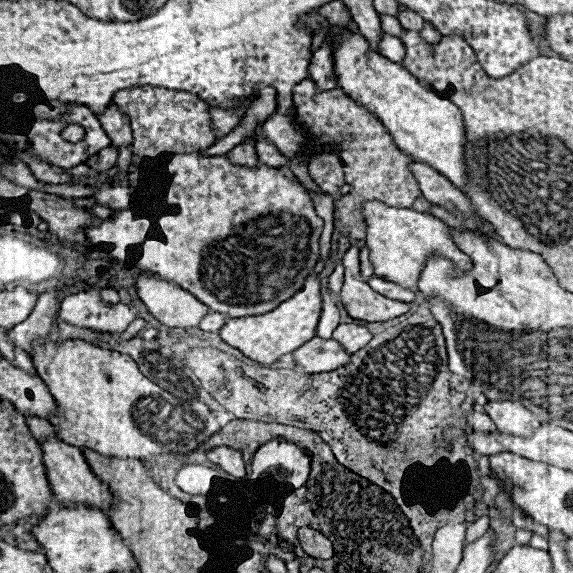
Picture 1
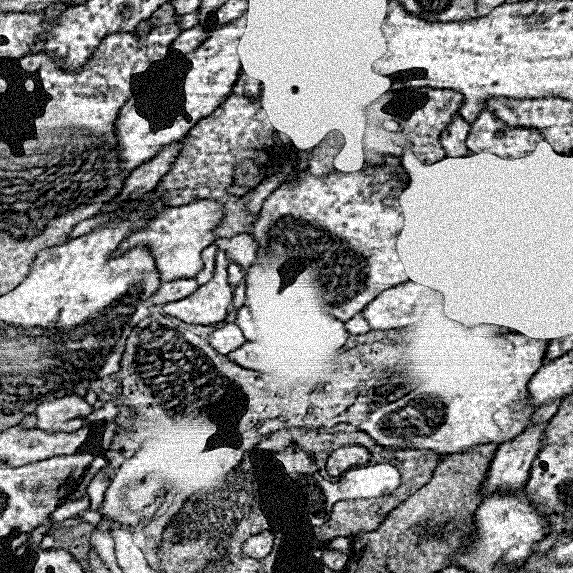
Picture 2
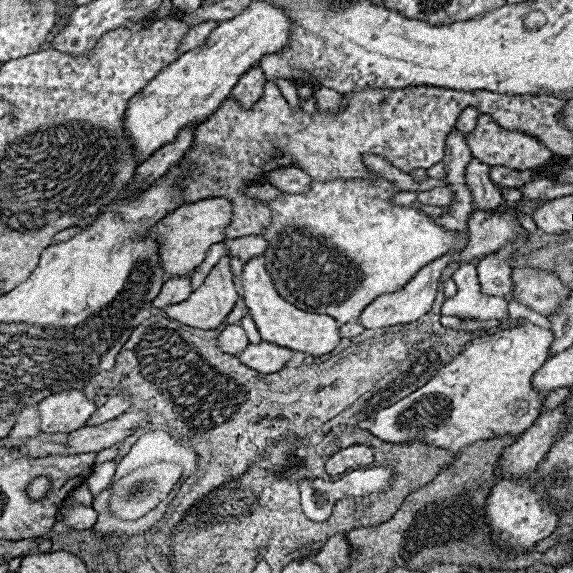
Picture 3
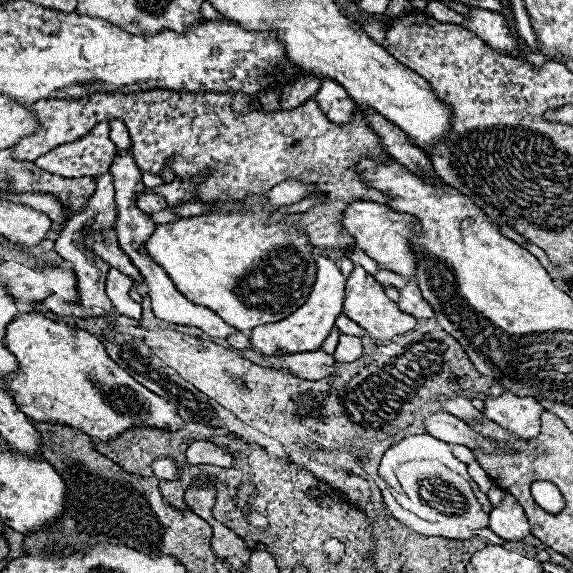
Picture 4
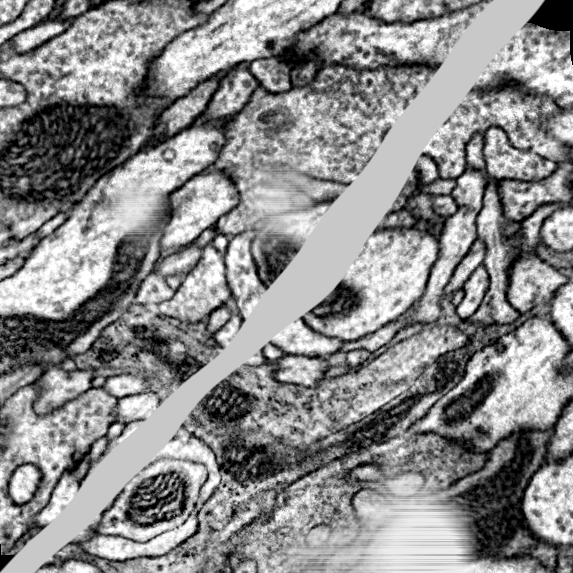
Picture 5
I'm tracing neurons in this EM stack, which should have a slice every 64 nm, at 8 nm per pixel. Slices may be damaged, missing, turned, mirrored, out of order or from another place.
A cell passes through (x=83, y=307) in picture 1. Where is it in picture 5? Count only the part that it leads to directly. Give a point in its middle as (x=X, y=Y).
(x=475, y=291)

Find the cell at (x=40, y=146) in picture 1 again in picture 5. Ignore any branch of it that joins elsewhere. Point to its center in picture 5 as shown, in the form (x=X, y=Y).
(x=502, y=161)

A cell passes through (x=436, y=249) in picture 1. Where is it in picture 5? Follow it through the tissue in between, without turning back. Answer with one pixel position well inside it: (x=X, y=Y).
(x=198, y=205)

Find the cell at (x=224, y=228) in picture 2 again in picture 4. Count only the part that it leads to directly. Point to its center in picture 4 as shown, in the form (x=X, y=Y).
(x=246, y=152)

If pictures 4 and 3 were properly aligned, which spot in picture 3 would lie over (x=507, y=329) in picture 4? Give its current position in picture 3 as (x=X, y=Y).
(x=77, y=322)

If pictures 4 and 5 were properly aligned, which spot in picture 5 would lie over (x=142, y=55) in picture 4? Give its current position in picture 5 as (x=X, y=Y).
(x=429, y=36)

